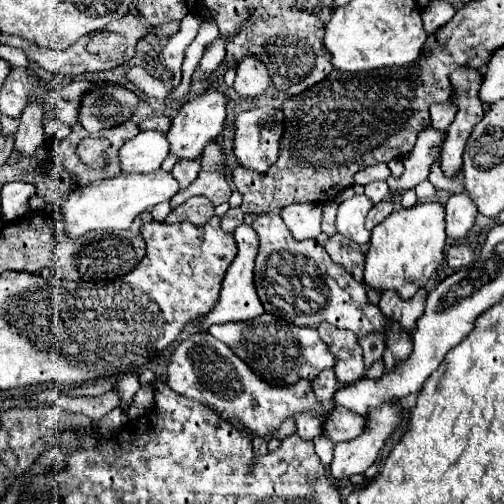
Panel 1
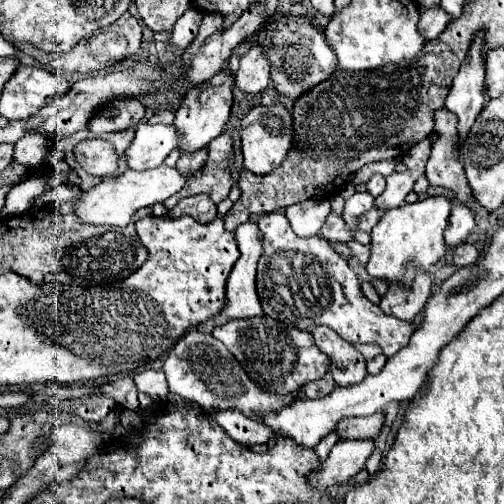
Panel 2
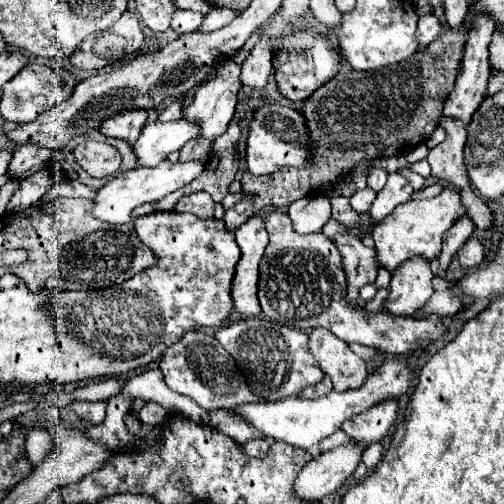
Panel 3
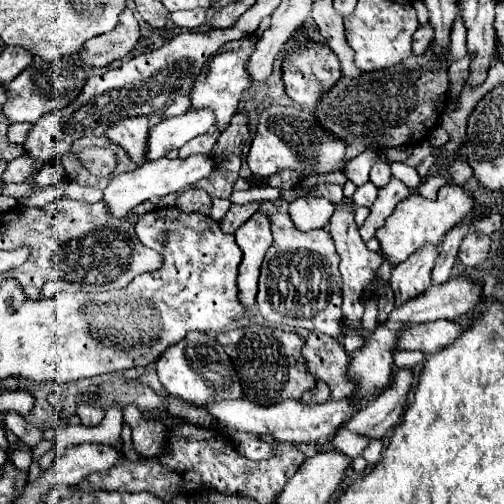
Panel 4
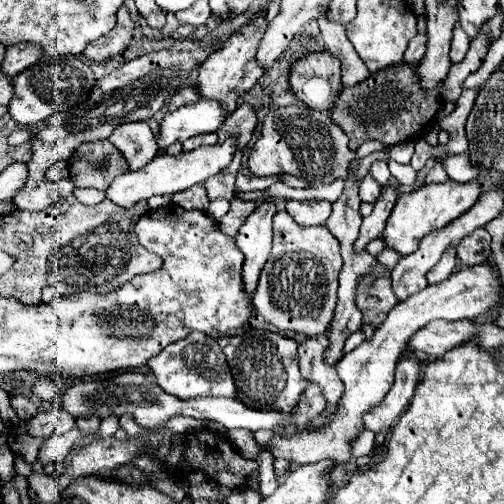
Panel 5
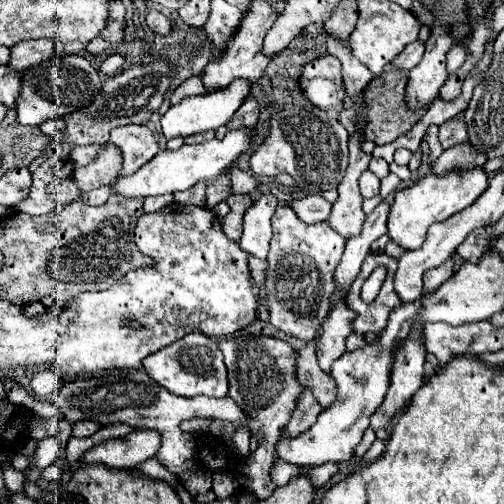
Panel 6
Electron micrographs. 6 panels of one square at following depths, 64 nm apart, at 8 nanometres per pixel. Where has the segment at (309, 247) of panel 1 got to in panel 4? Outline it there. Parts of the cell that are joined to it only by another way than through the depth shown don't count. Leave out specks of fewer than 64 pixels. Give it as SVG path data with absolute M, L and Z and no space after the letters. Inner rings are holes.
M286 212L270 216L274 242L266 252L260 270L260 286L256 306L260 316L276 328L310 330L328 336L342 336L342 292L340 292L340 256L326 228L300 232ZM434 320L406 328L406 332L402 332L398 340L398 348L422 350L424 354L434 354L444 350L448 344L452 344L462 332L464 328L458 322Z

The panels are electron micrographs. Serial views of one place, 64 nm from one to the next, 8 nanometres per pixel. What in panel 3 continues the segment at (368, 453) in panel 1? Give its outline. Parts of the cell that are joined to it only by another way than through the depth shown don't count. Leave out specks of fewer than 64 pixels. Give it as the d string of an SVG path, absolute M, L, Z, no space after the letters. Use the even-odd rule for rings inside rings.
M348 444L310 460L294 480L294 496L304 502L322 502L334 494L342 482L356 470L364 444Z

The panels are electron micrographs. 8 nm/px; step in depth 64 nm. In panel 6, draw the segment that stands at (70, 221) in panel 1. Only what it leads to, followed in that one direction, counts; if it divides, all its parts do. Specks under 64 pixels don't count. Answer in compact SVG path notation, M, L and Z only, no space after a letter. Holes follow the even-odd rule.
M238 128L230 130L222 140L214 138L202 144L184 144L180 150L160 150L144 168L134 172L132 176L122 178L114 192L122 196L156 196L156 194L168 194L168 192L178 192L194 186L198 180L212 180L220 172L224 172L228 166L232 166L238 156L248 152L256 138L256 128Z

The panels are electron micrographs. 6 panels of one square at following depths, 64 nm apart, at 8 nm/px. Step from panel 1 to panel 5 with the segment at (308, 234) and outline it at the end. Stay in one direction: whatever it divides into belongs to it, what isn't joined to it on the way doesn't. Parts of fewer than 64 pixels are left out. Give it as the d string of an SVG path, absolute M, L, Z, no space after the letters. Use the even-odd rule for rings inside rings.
M302 200L286 202L286 210L300 226L318 226L324 224L332 212L330 202L326 200Z

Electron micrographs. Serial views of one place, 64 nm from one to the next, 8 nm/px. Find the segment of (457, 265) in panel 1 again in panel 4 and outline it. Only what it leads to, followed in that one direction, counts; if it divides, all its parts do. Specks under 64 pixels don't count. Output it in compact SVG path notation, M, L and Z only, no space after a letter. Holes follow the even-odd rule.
M470 232L468 236L464 236L460 250L458 250L458 258L464 266L474 268L478 264L482 264L488 258L490 252L490 236L484 232Z

